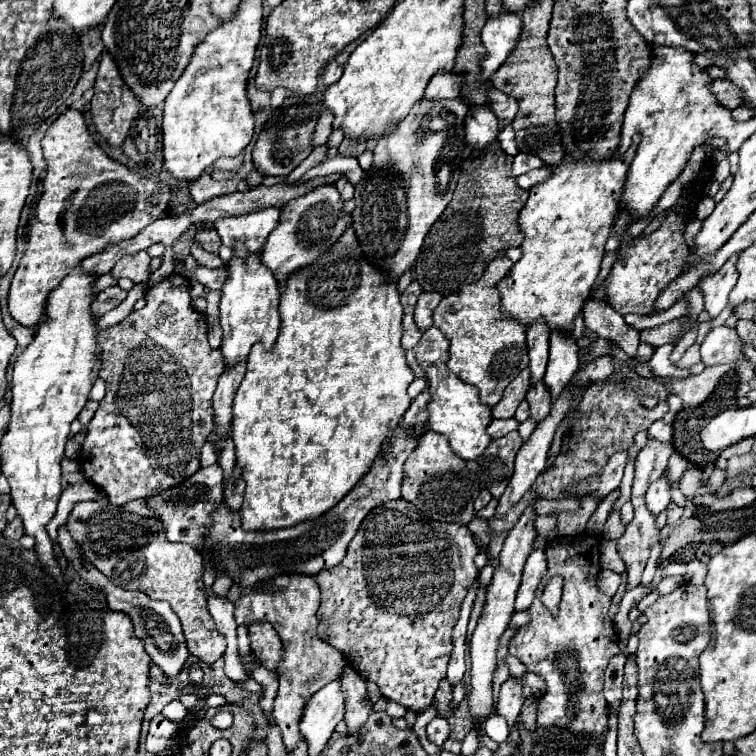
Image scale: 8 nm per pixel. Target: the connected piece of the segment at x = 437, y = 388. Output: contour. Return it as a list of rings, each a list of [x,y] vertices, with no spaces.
[[[430,326],[428,330],[424,330],[420,342],[412,350],[414,350],[414,356],[416,356],[418,364],[422,366],[422,370],[426,372],[426,378],[428,378],[428,392],[430,392],[430,402],[426,406],[428,428],[438,432],[438,434],[444,434],[448,438],[452,450],[460,458],[476,460],[484,452],[486,444],[492,440],[486,434],[486,426],[492,420],[490,408],[480,404],[476,388],[464,384],[460,378],[456,378],[452,372],[448,372],[448,368],[446,368],[448,338],[438,328]]]

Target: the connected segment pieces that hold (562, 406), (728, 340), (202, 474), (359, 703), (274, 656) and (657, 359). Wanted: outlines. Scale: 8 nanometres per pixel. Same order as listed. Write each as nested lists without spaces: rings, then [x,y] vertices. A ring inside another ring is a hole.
[[[568,388],[568,400],[560,400],[560,404],[556,404],[556,408],[552,408],[552,412],[548,414],[546,420],[540,422],[540,426],[536,426],[534,434],[530,436],[528,442],[522,444],[522,448],[518,450],[516,454],[516,462],[514,462],[514,474],[504,490],[504,494],[500,496],[498,500],[498,506],[496,506],[496,512],[494,512],[494,518],[504,518],[506,512],[518,504],[522,500],[522,496],[532,488],[532,484],[536,482],[536,478],[540,476],[544,464],[546,464],[546,458],[548,458],[548,452],[550,452],[550,444],[552,444],[552,438],[554,438],[554,432],[556,432],[556,426],[560,424],[560,420],[564,418],[564,414],[570,410],[570,404],[572,404],[572,388]]]
[[[718,326],[712,328],[706,340],[700,346],[700,356],[704,366],[718,366],[718,364],[734,364],[734,372],[740,384],[748,384],[755,376],[754,366],[744,354],[744,342],[736,336],[736,328]]]
[[[212,464],[208,468],[200,468],[196,474],[180,482],[178,486],[158,490],[152,496],[146,498],[146,506],[154,512],[154,518],[164,528],[164,534],[170,542],[186,542],[194,544],[196,550],[200,550],[200,524],[208,524],[208,512],[216,508],[222,500],[222,468],[218,464]]]
[[[346,664],[344,674],[340,676],[342,684],[344,684],[344,692],[346,692],[346,724],[348,724],[348,736],[358,734],[368,716],[374,710],[374,704],[370,702],[368,694],[366,694],[366,680],[352,668]]]
[[[250,624],[250,642],[252,642],[252,654],[264,668],[278,674],[276,668],[284,656],[284,646],[280,636],[270,624]]]
[[[656,348],[656,352],[648,360],[648,366],[650,366],[650,370],[654,370],[656,376],[666,376],[666,378],[686,378],[686,376],[691,376],[688,369],[679,369],[672,366],[668,356],[670,356],[670,348]]]

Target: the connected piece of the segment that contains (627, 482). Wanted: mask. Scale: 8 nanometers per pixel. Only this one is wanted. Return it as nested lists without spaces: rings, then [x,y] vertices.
[[[630,458],[628,464],[626,464],[624,478],[622,478],[622,484],[620,484],[620,498],[614,502],[612,510],[620,510],[622,504],[630,502],[630,486],[632,486],[632,480],[634,480],[634,458]]]

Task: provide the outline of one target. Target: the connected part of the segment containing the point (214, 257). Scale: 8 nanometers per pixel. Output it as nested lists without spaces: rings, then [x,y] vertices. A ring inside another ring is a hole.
[[[192,242],[190,254],[192,254],[192,256],[198,260],[198,264],[202,264],[202,266],[208,266],[208,268],[220,268],[220,266],[224,266],[218,254],[206,252],[198,242]]]

